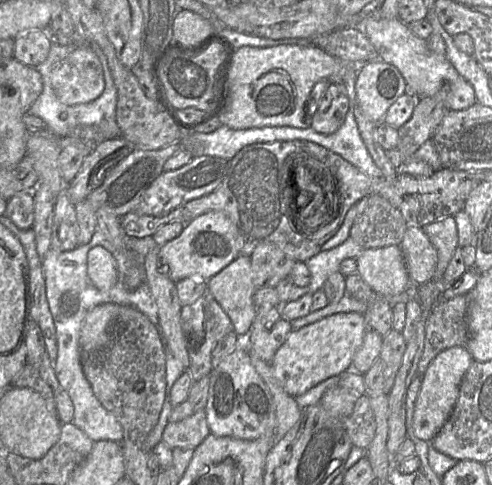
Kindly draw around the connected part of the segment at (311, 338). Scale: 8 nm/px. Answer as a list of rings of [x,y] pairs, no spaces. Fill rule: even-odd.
[[[347,312],[292,330],[270,362],[275,378],[287,394],[297,397],[324,380],[341,375],[352,366],[367,329],[363,314]]]

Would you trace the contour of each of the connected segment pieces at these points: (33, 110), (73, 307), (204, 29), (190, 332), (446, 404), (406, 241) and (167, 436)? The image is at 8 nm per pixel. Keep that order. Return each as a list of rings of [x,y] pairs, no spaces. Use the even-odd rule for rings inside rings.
[[[52,44],[47,59],[35,67],[42,76],[43,89],[39,97],[30,107],[28,113],[41,118],[44,122],[46,122],[51,132],[58,137],[67,136],[70,131],[78,125],[96,125],[105,132],[106,138],[110,139],[119,137],[121,135],[121,130],[116,122],[117,89],[108,67],[107,58],[97,44],[88,44],[98,56],[104,69],[104,89],[101,95],[92,102],[72,106],[65,105],[58,100],[51,88],[50,83],[50,72],[52,65],[55,62],[65,58],[70,52],[72,52],[75,45],[62,46],[58,44]]]
[[[99,230],[95,231],[87,244],[77,246],[73,250],[60,252],[50,248],[42,260],[42,270],[46,287],[46,299],[56,334],[57,358],[54,371],[60,387],[68,394],[73,403],[74,417],[72,424],[83,431],[93,442],[112,441],[122,443],[122,426],[95,397],[83,373],[79,347],[80,331],[82,322],[90,310],[100,304],[115,303],[132,306],[142,312],[156,327],[159,336],[164,339],[158,320],[157,304],[151,291],[146,282],[143,282],[134,291],[128,291],[124,287],[123,279],[127,271],[127,251],[114,246]],[[94,246],[104,247],[116,260],[117,282],[110,290],[105,292],[98,290],[87,275],[87,253]]]
[[[179,10],[173,22],[173,40],[192,45],[203,40],[213,31],[211,23],[190,10]]]
[[[208,288],[195,302],[181,307],[180,324],[189,356],[189,367],[185,371],[197,382],[210,374],[212,351],[225,335],[233,331],[233,324]]]
[[[454,346],[440,352],[422,376],[420,391],[415,403],[413,430],[417,438],[431,442],[449,419],[457,402],[460,384],[473,362],[469,350]]]
[[[408,227],[400,243],[412,285],[423,285],[436,277],[437,253],[420,227]]]
[[[205,410],[181,421],[169,422],[162,434],[162,441],[169,447],[195,449],[210,434]]]

